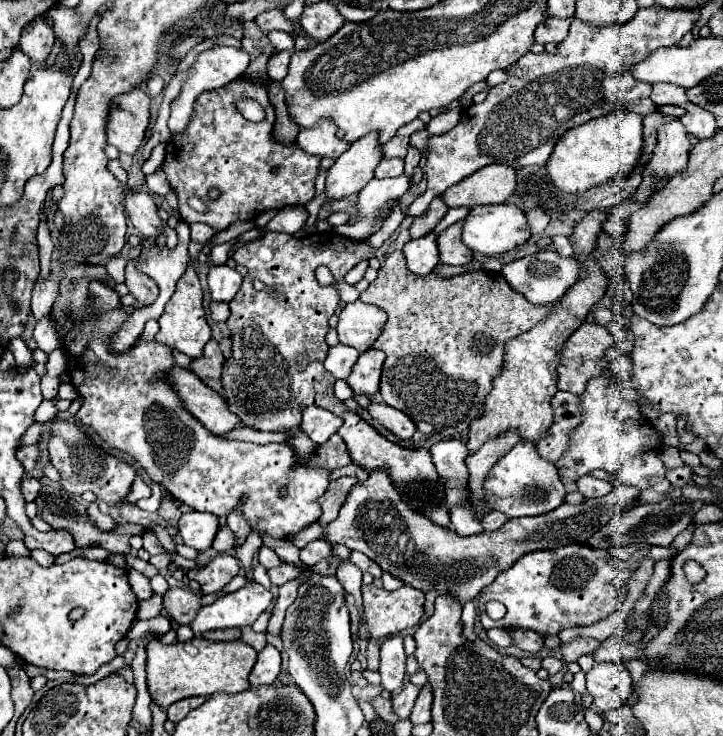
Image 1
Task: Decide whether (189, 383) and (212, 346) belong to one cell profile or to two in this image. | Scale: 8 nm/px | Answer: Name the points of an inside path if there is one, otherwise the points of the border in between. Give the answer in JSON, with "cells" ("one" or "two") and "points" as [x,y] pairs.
{"cells":"two","points":[[191,369],[191,372],[193,372],[193,374],[196,374],[209,388],[212,388],[213,390],[222,393]]}

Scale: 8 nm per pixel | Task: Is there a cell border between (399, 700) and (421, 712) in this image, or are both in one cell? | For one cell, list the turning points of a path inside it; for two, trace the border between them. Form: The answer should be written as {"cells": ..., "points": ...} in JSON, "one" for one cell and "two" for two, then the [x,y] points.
{"cells":"two","points":[[409,718],[409,716],[411,715],[411,710],[413,709],[415,702],[417,701],[420,688]]}

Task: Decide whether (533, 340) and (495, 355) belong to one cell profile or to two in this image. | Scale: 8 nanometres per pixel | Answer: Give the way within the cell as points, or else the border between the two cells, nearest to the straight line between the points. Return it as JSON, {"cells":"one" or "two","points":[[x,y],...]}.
{"cells":"two","points":[[492,383],[503,371],[507,342],[528,332],[548,317]]}

